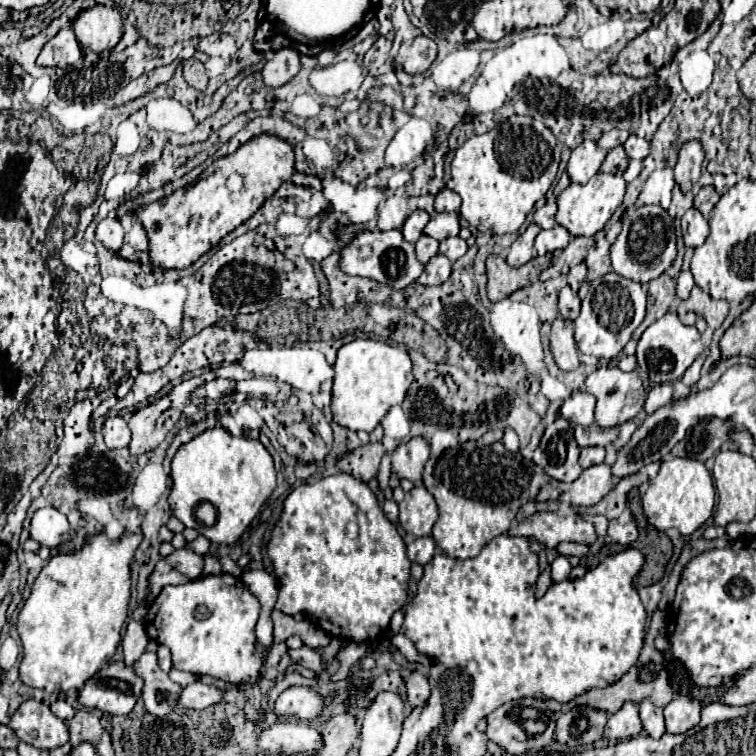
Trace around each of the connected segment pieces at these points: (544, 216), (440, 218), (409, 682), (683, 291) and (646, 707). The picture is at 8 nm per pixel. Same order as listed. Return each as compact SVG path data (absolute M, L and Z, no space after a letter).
M546 202L542 208L538 208L532 216L532 222L538 224L540 228L552 228L554 222L554 214L556 214L556 202Z
M436 214L430 218L430 222L424 228L424 234L436 238L436 240L444 240L448 236L458 236L460 230L460 220L458 214Z
M412 670L410 676L406 678L406 694L408 694L408 702L410 702L412 708L422 706L428 700L428 696L430 696L428 678L422 672Z
M680 272L678 276L678 296L680 298L688 298L690 296L690 290L694 288L694 278L690 272Z
M642 700L640 702L640 720L644 730L652 736L652 738L660 738L664 734L664 716L662 716L662 708L654 706L650 700Z

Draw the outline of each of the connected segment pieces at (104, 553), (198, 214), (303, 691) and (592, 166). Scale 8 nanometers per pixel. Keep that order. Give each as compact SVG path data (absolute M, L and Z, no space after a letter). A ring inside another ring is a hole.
M104 532L90 534L86 544L80 550L70 554L56 554L42 568L38 578L34 580L32 592L24 602L18 614L18 634L24 646L24 660L20 664L20 678L24 684L32 688L44 688L48 692L54 690L80 690L88 678L92 678L102 666L106 666L118 644L120 632L128 616L130 602L130 562L138 544L142 542L142 534L124 534L118 540L110 540Z
M266 132L256 138L250 138L234 154L214 160L198 176L196 182L136 212L138 222L148 232L150 262L160 268L188 268L204 252L214 248L228 232L246 222L264 204L266 198L270 198L284 182L292 178L292 174L292 146L286 140ZM230 174L240 174L244 180L238 192L230 192L226 188L226 180Z
M290 686L274 702L276 716L290 716L296 720L312 722L326 708L326 698L310 686Z
M584 140L576 150L572 150L566 172L572 182L586 184L600 170L604 158L606 158L606 150L600 150L592 140Z

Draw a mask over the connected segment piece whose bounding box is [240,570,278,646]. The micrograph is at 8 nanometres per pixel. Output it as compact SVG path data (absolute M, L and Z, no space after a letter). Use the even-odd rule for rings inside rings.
M244 570L242 582L248 586L248 590L260 600L262 610L256 624L256 636L264 646L271 646L273 643L273 623L271 619L272 608L278 598L278 586L272 574L266 574L264 570ZM262 624L262 626L260 626ZM262 630L262 632L258 632Z

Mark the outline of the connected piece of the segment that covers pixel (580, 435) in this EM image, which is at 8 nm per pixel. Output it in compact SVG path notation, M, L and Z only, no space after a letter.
M594 424L591 427L576 426L573 429L573 437L576 438L581 448L602 446L607 450L607 459L604 460L604 463L608 465L616 462L617 453L613 443L618 438L618 434L620 434L620 426L614 426L612 430L604 430Z

